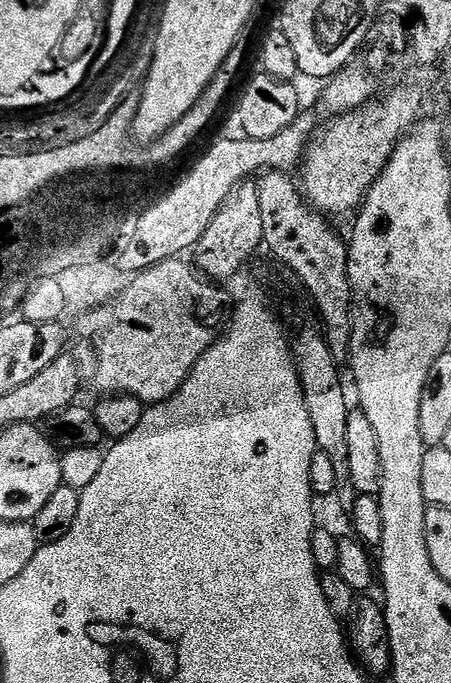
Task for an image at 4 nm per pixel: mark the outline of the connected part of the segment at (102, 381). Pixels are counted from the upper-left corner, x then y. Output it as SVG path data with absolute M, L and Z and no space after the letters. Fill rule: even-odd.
M184 258L167 260L145 272L135 273L117 296L105 300L83 317L84 332L92 339L92 348L96 351L96 388L100 394L133 396L145 406L160 404L178 391L198 358L220 339L230 320L228 296L219 283L209 280L186 261Z

